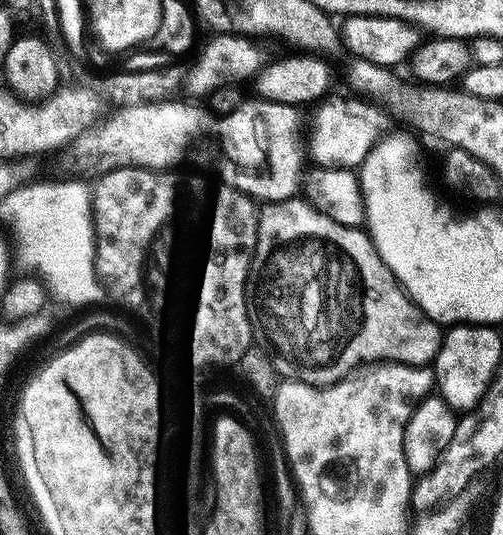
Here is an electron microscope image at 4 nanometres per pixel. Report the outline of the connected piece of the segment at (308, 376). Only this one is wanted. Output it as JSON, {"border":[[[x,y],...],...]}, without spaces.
{"border":[[[294,198],[291,200],[278,200],[268,205],[269,213],[264,213],[263,220],[271,231],[277,235],[277,249],[273,252],[273,261],[269,264],[271,274],[269,280],[269,292],[267,294],[267,306],[269,308],[269,320],[273,323],[273,344],[280,355],[285,356],[293,364],[296,375],[307,384],[328,386],[344,380],[356,373],[359,366],[369,366],[374,362],[392,362],[395,364],[419,364],[429,366],[436,361],[437,352],[441,349],[443,339],[442,325],[432,320],[428,314],[416,302],[410,298],[404,286],[397,281],[393,271],[386,266],[383,258],[377,252],[373,244],[372,235],[361,228],[343,226],[335,222],[327,214],[323,214],[318,208],[313,207],[308,199]]]}

